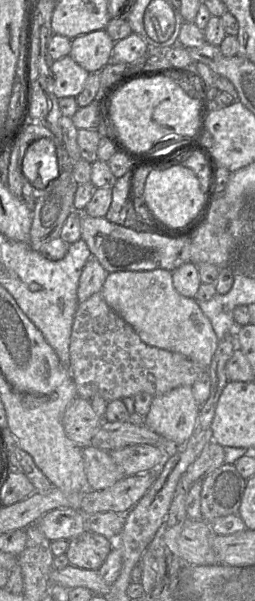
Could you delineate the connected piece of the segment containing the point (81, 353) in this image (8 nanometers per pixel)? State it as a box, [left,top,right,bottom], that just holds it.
[69,292,208,402]

